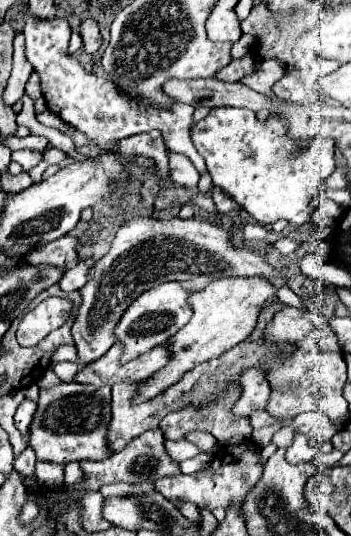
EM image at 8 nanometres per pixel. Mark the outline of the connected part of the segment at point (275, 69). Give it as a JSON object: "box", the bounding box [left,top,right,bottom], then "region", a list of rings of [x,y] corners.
{"box":[242,59,286,105],"region":[[[262,59],[260,69],[256,71],[256,75],[244,77],[242,83],[244,83],[244,85],[250,85],[250,87],[252,87],[254,91],[258,91],[258,93],[268,95],[270,100],[278,105],[284,101],[272,95],[270,87],[272,87],[278,79],[282,79],[284,73],[286,73],[286,67],[284,67],[282,61],[278,61],[278,59]]]}

